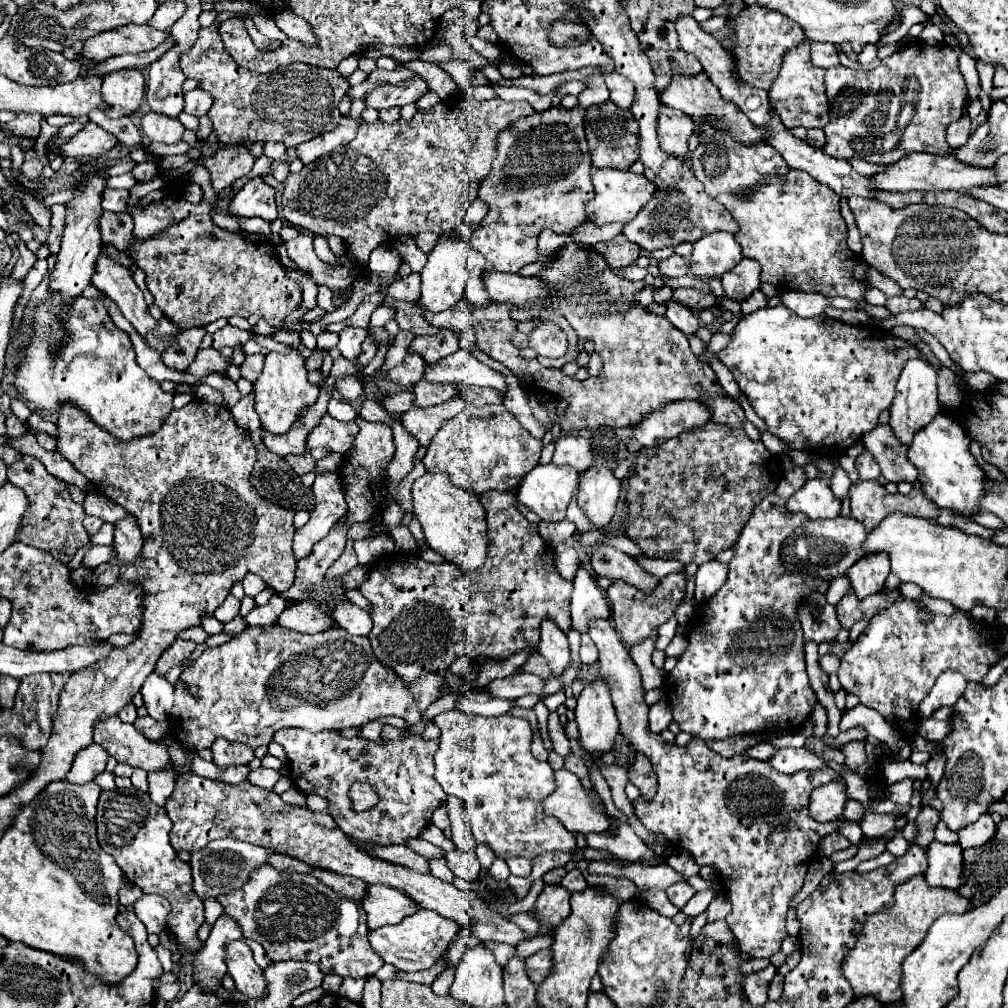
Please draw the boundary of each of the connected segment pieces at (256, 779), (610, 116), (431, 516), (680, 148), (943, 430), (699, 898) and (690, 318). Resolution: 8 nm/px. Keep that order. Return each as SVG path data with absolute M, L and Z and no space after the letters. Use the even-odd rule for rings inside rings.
M256 768L250 772L248 780L262 788L274 788L274 784L280 780L280 772L272 770L272 768Z
M606 102L602 106L594 106L586 110L586 138L592 152L592 164L598 168L622 168L638 160L638 122L632 112L620 112L614 102Z
M424 474L412 486L412 500L412 512L422 524L426 542L434 552L442 554L448 562L458 562L464 572L472 572L484 564L488 546L486 510L474 492L454 486L446 474Z
M660 106L656 132L658 132L658 142L664 152L670 152L682 158L690 156L688 146L686 146L690 134L694 132L694 120L690 120L690 116L686 116L684 112Z
M938 412L936 418L914 434L908 446L908 460L918 468L922 492L942 508L958 510L964 516L978 512L978 496L982 496L984 472L968 452L968 436L962 426L948 414Z
M712 890L696 892L696 894L690 898L690 902L686 904L686 908L682 908L682 912L684 912L686 916L694 918L694 916L698 916L698 914L702 914L702 912L706 910L706 906L710 904L712 898L714 898L714 892L712 892Z
M668 302L666 318L670 320L670 324L674 324L680 332L684 332L688 336L694 334L698 330L698 326L700 326L698 316L690 308L680 304L680 302Z

